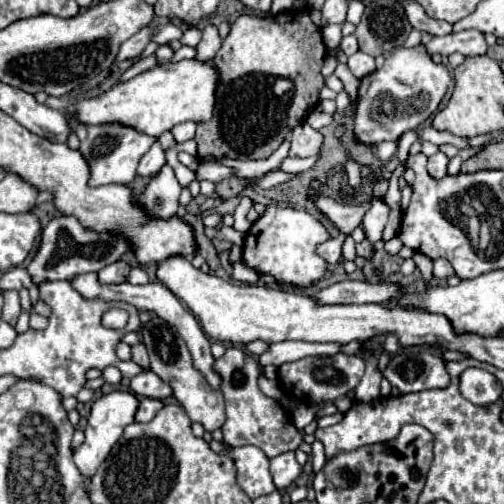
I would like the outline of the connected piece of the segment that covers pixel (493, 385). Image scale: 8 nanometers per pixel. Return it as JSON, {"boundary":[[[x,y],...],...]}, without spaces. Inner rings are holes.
{"boundary":[[[469,368],[461,374],[460,392],[473,404],[487,408],[499,400],[503,386],[493,374],[485,372],[481,368]]]}

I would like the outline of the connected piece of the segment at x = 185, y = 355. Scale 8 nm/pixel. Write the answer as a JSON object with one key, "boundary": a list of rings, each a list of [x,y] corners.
{"boundary":[[[151,316],[151,320],[147,324],[143,324],[139,328],[141,334],[141,342],[147,346],[149,358],[151,358],[151,370],[171,386],[173,396],[177,398],[177,402],[187,410],[189,418],[193,422],[203,424],[203,428],[207,432],[213,432],[215,428],[221,428],[225,422],[225,408],[223,408],[223,394],[221,392],[213,392],[213,388],[209,388],[209,384],[205,384],[205,376],[201,376],[201,372],[197,372],[193,368],[189,350],[185,346],[185,340],[181,340],[177,328],[173,328],[169,322],[165,322],[159,316]]]}

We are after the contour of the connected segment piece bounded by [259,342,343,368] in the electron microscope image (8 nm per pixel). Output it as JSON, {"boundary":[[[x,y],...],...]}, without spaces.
{"boundary":[[[277,342],[271,344],[269,350],[265,354],[259,356],[259,362],[263,366],[273,364],[273,366],[281,366],[285,362],[295,362],[301,360],[305,356],[333,356],[341,350],[343,344],[333,342],[333,344],[309,344],[309,342]]]}

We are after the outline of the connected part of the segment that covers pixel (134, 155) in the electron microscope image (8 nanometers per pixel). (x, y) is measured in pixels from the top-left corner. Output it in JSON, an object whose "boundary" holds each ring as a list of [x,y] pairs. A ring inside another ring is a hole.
{"boundary":[[[113,122],[113,124],[97,124],[97,126],[79,124],[75,132],[77,132],[77,138],[81,142],[79,150],[89,160],[89,166],[91,166],[91,180],[89,180],[89,184],[93,184],[93,186],[101,186],[101,184],[129,184],[129,182],[133,182],[139,158],[157,140],[155,136],[143,134],[143,132],[139,132],[139,130],[131,128],[131,126],[117,124],[117,122]]]}

